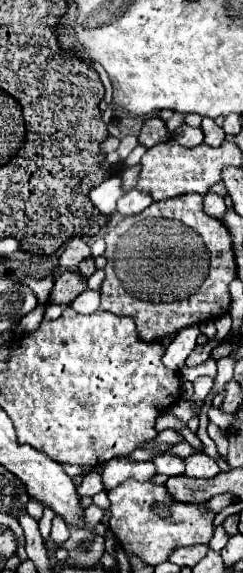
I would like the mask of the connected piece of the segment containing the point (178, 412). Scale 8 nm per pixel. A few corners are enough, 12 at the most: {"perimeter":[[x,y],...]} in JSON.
{"perimeter":[[180,398],[174,408],[174,412],[178,420],[188,424],[188,420],[196,416],[192,400]]}

